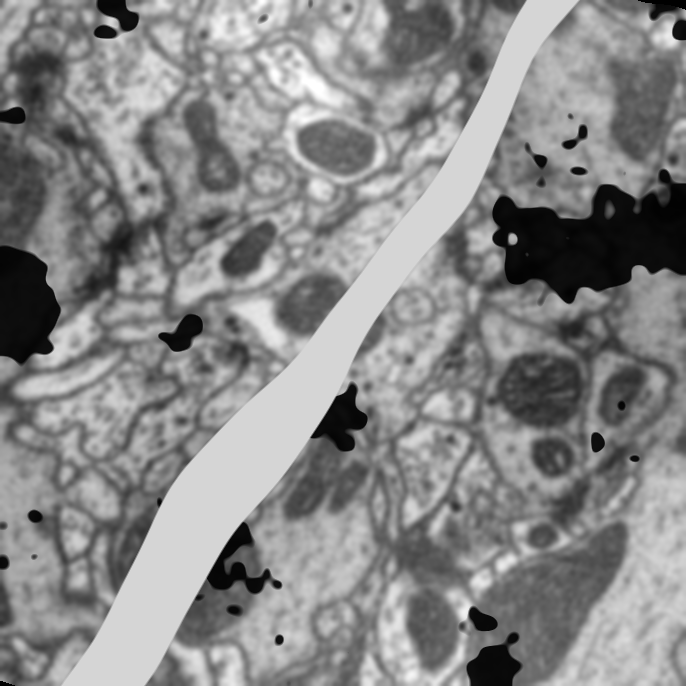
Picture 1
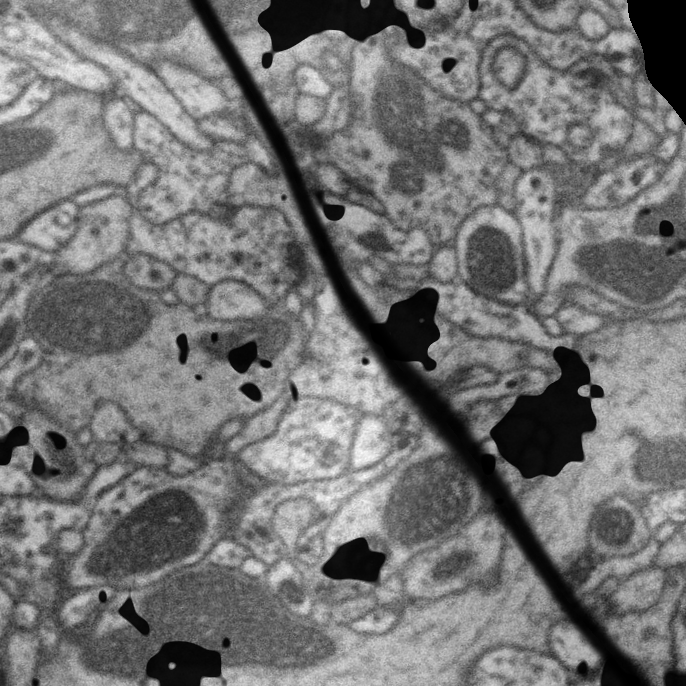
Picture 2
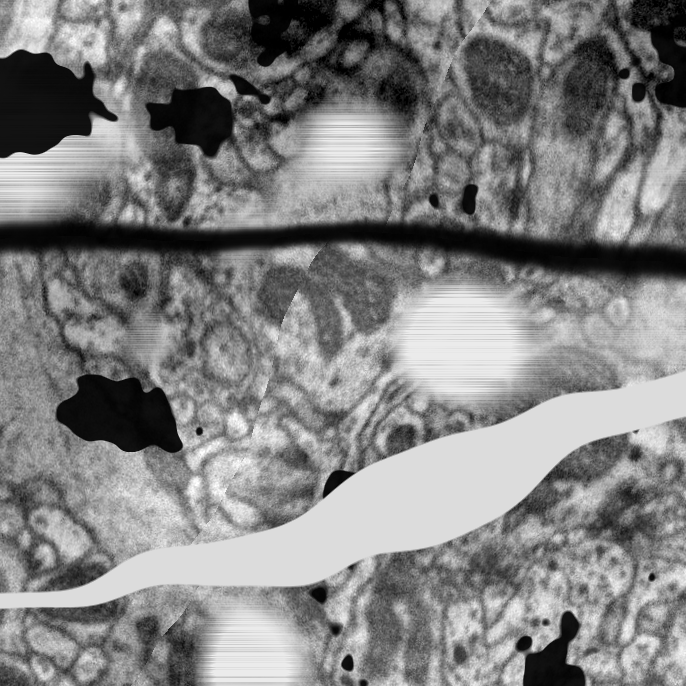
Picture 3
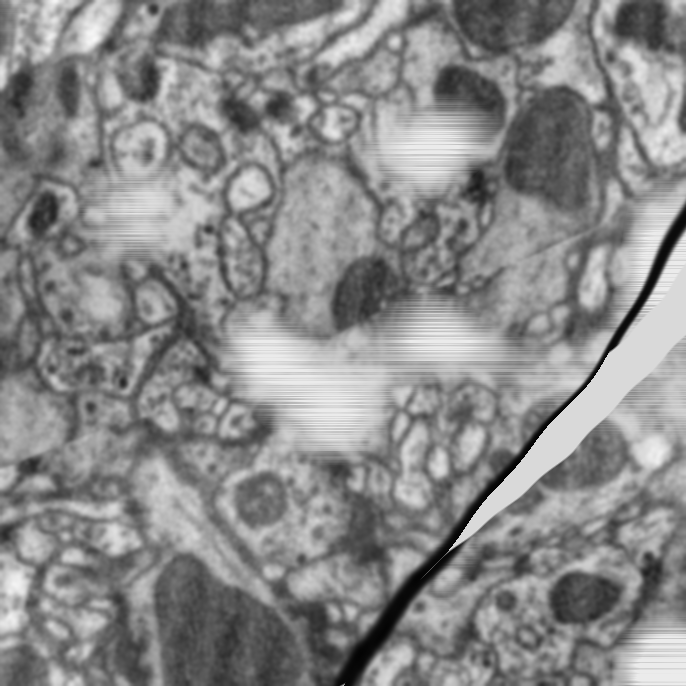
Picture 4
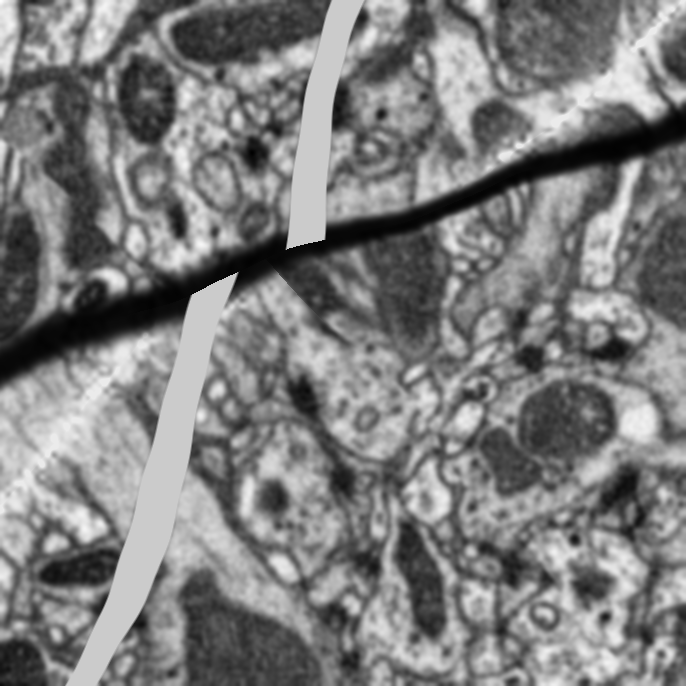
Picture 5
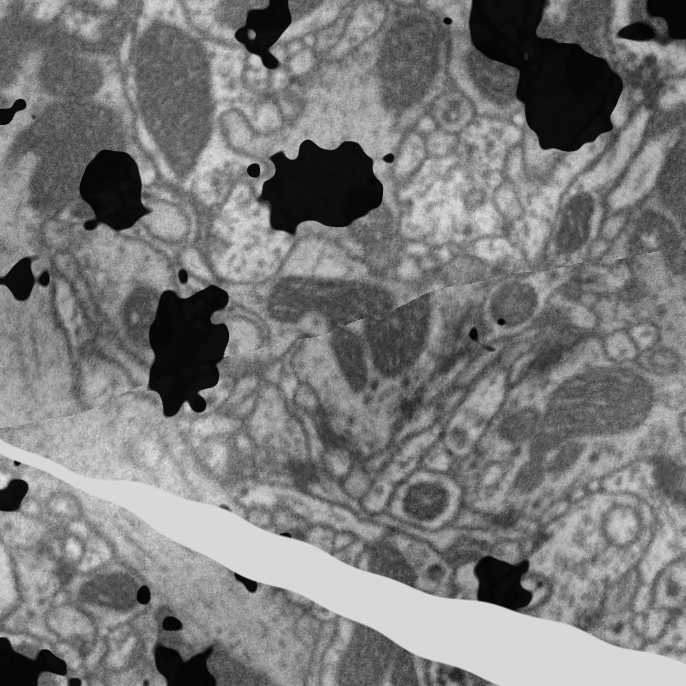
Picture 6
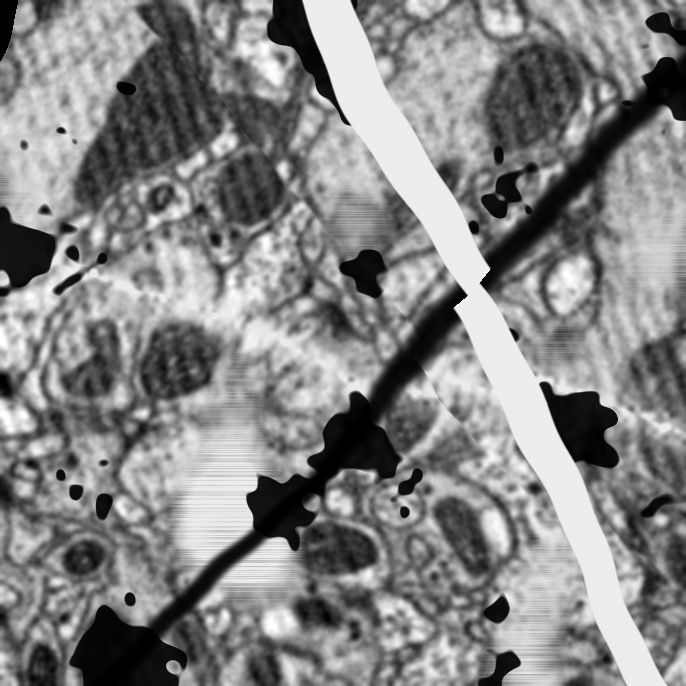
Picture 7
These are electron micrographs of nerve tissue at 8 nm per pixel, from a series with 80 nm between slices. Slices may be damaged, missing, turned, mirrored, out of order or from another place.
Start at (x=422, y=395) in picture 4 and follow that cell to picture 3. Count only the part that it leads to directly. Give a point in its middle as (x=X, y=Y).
(x=395, y=395)

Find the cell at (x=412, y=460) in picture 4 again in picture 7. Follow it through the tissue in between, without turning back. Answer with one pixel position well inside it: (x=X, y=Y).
(x=347, y=553)

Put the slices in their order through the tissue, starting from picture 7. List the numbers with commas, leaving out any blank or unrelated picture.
7, 1, 2, 6, 3, 5, 4

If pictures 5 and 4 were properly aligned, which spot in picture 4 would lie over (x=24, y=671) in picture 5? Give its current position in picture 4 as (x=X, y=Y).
(x=35, y=671)

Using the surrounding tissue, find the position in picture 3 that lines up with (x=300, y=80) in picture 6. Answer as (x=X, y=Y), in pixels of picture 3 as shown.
(x=290, y=114)

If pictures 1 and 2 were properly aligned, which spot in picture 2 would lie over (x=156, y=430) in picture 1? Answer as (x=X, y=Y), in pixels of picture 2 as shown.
(x=189, y=248)

